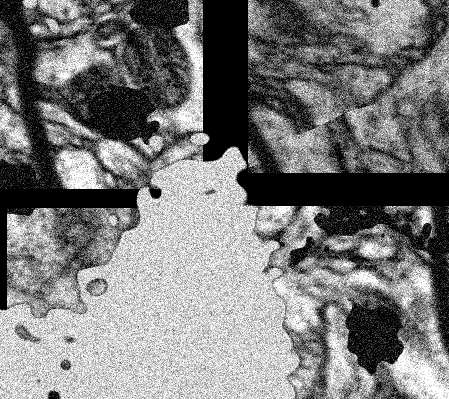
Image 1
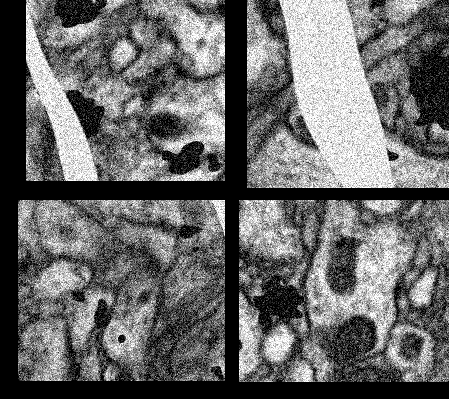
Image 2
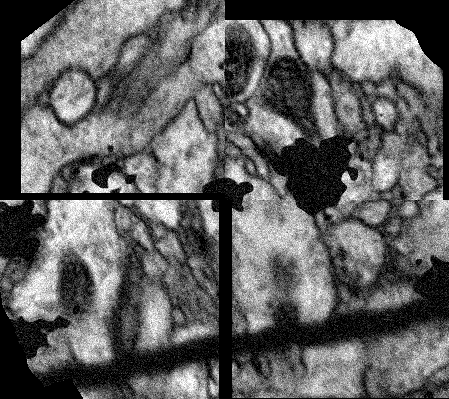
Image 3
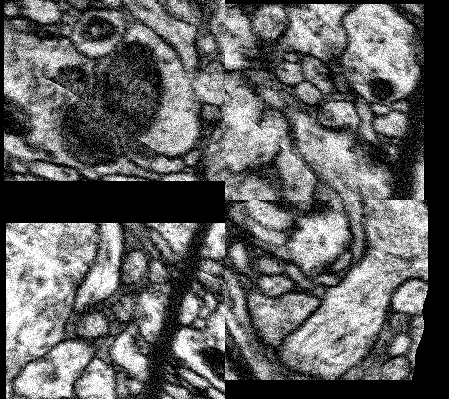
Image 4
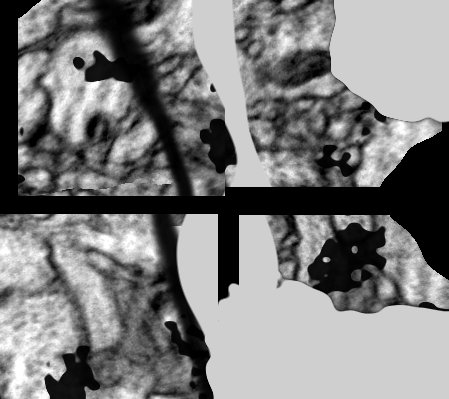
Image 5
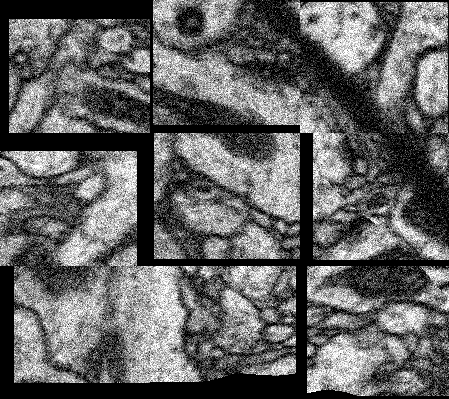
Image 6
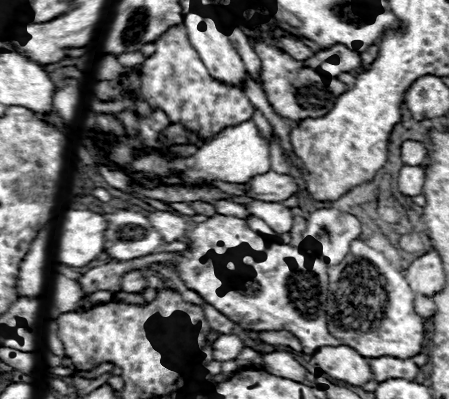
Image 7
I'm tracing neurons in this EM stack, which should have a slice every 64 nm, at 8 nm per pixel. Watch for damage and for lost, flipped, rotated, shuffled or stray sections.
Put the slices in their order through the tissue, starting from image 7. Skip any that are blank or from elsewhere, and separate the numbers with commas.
7, 2, 4, 5, 1, 3, 6

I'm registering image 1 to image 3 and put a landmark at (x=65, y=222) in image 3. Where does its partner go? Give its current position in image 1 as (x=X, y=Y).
(x=398, y=4)

